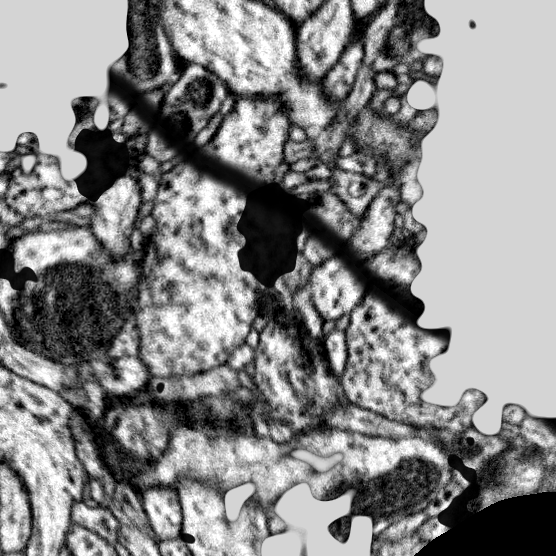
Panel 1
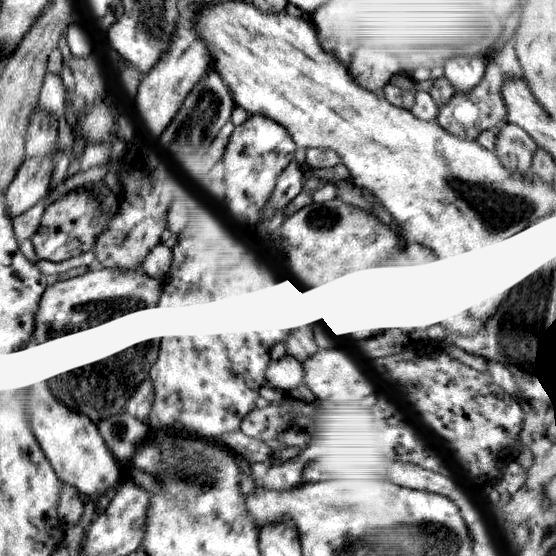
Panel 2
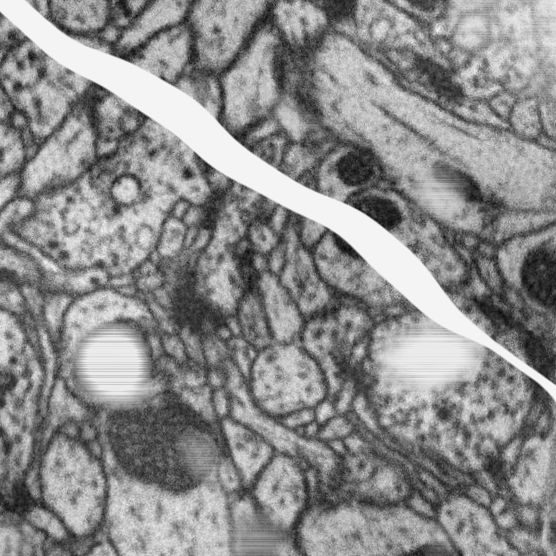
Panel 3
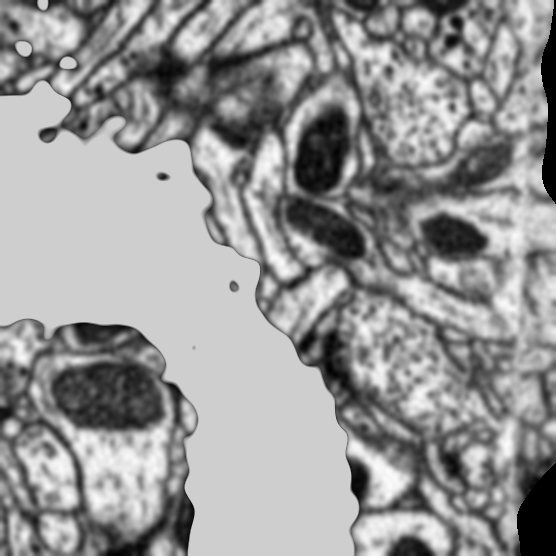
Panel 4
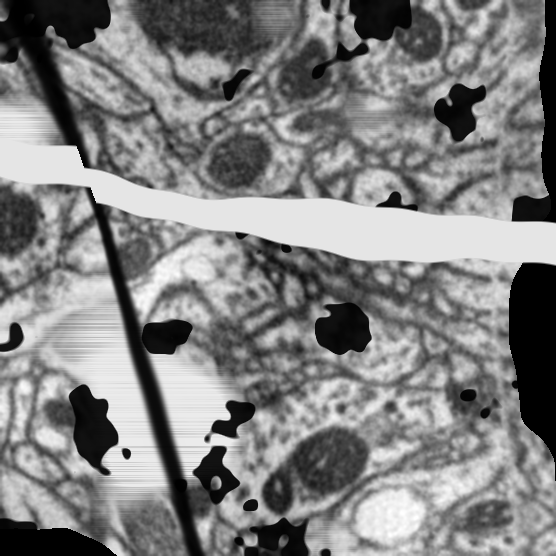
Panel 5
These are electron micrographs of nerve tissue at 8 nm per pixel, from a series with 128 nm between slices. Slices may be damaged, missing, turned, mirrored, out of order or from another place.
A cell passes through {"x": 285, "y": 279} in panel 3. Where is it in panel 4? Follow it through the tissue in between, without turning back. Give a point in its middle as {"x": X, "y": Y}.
{"x": 294, "y": 311}

